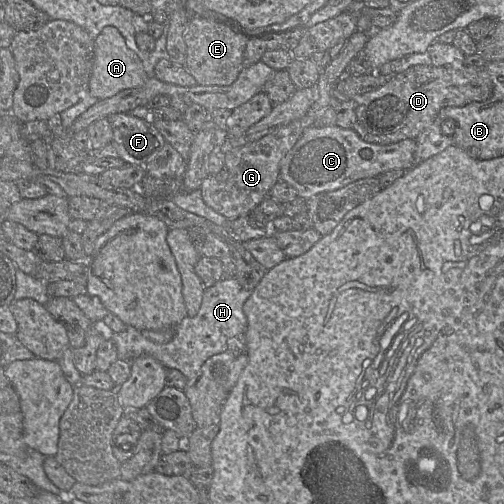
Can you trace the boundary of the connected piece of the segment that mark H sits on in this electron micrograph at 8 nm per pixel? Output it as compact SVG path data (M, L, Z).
M237 279L221 280L206 288L199 313L195 317L186 316L175 327L174 337L166 344L150 341L133 327L108 334L116 345L118 359L132 361L142 355L152 356L164 367L177 369L187 379L191 379L208 358L228 351L227 342L230 338L239 333L246 333L247 317L244 305L251 294L252 291L244 289Z

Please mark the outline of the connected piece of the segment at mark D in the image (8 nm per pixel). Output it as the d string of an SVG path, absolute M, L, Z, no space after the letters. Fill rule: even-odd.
M484 63L466 65L455 69L416 65L392 76L381 87L356 96L348 101L332 102L335 111L336 125L354 130L359 137L369 143L379 145L394 144L404 139L416 139L435 120L440 111L447 107L463 107L474 102L488 100L493 92L493 83L484 69Z

